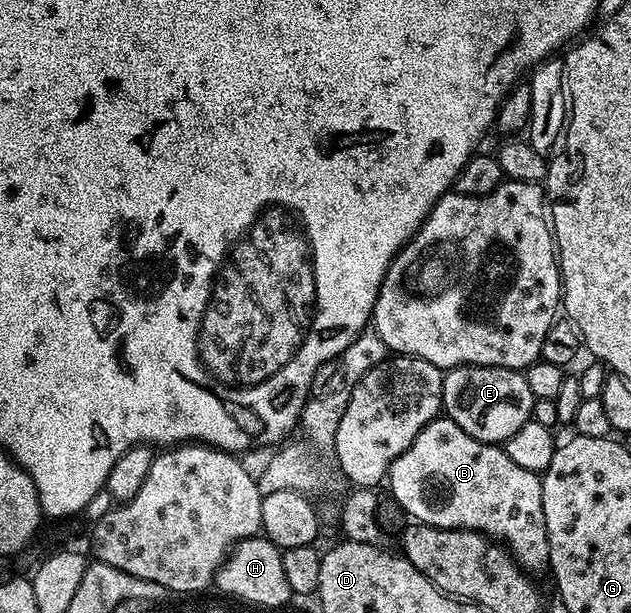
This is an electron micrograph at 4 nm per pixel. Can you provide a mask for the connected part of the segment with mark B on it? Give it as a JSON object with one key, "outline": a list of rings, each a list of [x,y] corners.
{"outline":[[[439,415],[390,465],[388,493],[415,522],[441,529],[471,529],[501,543],[531,574],[550,564],[548,527],[544,523],[541,476],[508,459],[502,445],[472,439],[455,421]]]}

